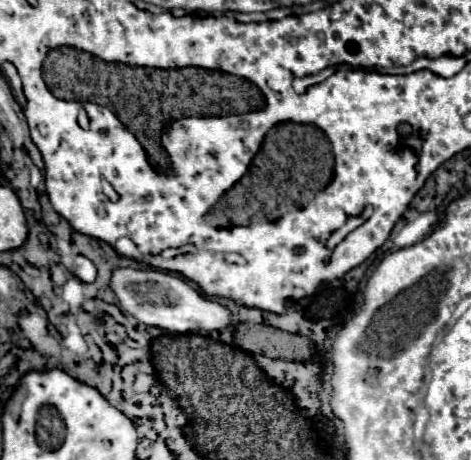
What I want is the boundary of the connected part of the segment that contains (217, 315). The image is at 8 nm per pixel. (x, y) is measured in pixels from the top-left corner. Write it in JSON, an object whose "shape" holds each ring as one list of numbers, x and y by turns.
{"shape":[[116,267,112,271,110,289,118,297,122,309,134,315,144,325,154,325,170,333,188,331,214,331,230,325,230,311,220,303,204,297,196,287,192,287,182,277,158,271,158,269,132,269]]}

